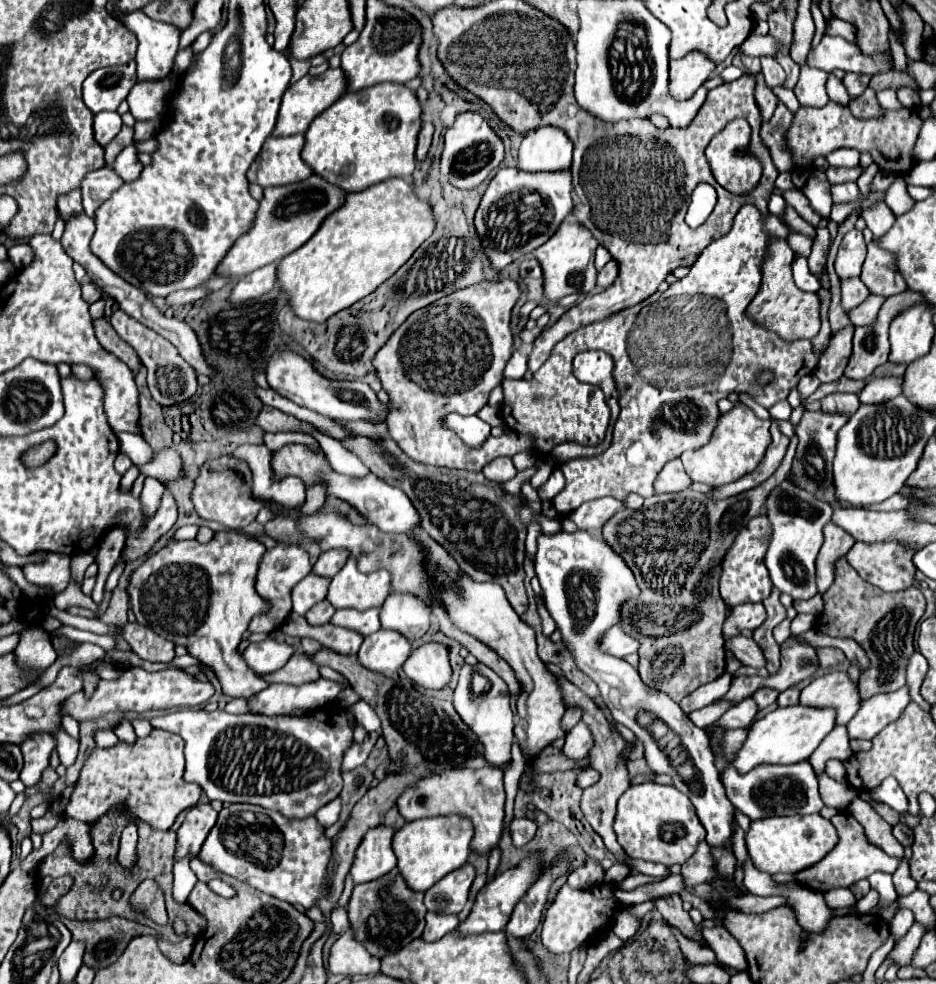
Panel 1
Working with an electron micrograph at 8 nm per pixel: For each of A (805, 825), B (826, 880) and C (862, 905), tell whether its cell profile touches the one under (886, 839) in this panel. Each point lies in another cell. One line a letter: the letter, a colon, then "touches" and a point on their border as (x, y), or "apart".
A: apart
B: touches (868, 838)
C: apart

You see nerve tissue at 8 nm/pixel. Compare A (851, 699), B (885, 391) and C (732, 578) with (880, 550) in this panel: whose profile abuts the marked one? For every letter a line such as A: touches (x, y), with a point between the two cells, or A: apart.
A: apart
B: apart
C: apart

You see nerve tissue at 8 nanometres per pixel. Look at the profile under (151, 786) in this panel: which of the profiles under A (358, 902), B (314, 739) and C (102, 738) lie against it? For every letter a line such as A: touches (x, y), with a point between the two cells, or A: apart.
A: apart
B: touches (183, 755)
C: touches (107, 747)

